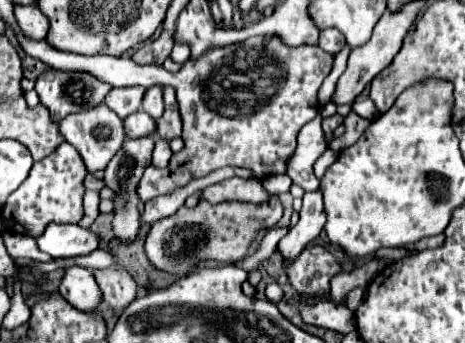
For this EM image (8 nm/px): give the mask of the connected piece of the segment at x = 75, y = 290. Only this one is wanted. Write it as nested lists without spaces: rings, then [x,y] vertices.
[[[70,266],[60,282],[60,294],[80,312],[94,312],[102,302],[94,274],[82,266]]]

